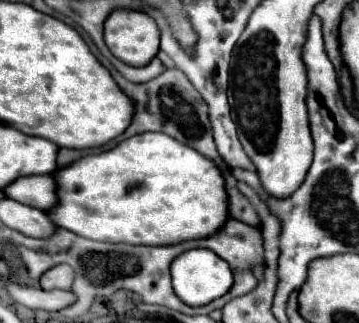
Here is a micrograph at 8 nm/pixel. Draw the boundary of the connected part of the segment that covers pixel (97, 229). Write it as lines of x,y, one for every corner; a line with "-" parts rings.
145,132
131,136
109,152
83,156
65,168
57,168
51,176
57,188
57,206
47,210
47,216
51,216
57,228
65,228
89,240
135,246
177,244
183,240
207,238
227,220
227,194
219,168
209,158
167,134

